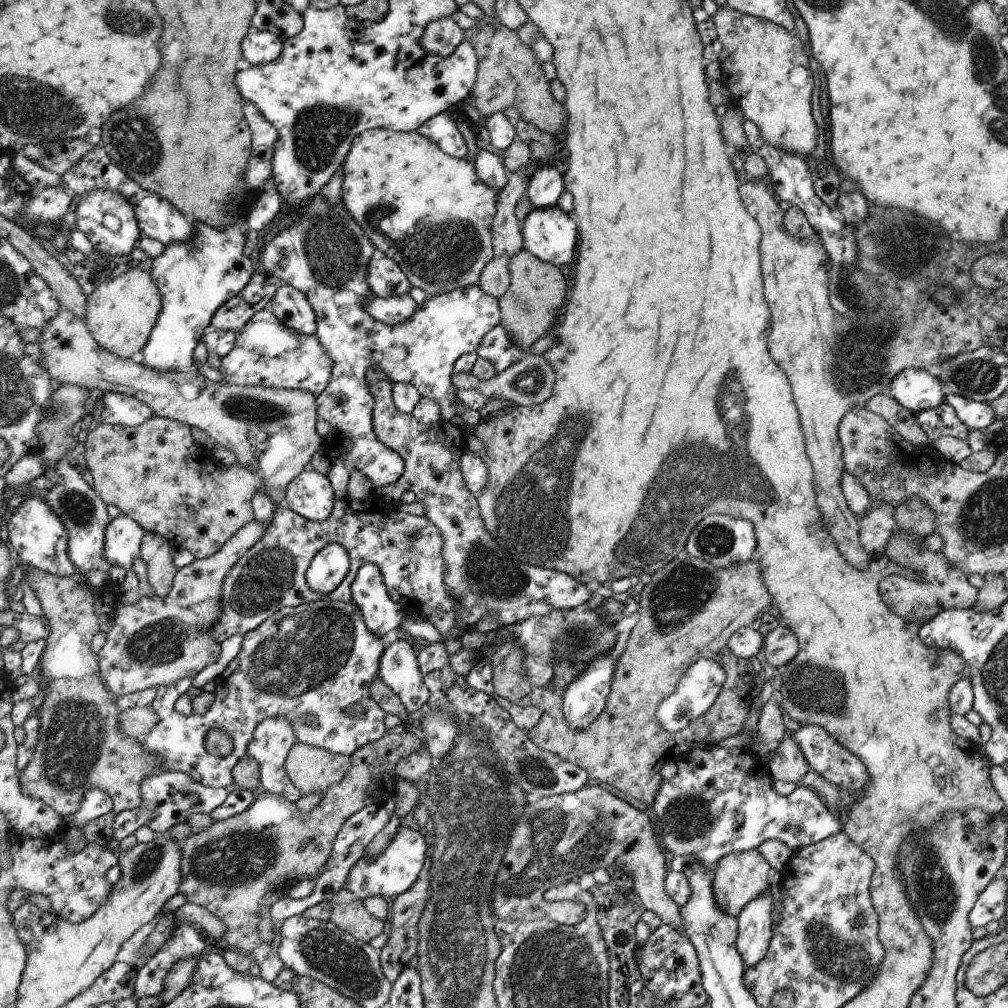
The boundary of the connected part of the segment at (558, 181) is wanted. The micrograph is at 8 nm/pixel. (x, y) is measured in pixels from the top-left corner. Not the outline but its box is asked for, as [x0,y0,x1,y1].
[526,164,565,208]

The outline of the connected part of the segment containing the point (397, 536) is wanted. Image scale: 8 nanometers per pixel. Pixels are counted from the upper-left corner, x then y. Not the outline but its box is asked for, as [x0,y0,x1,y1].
[211,491,463,643]

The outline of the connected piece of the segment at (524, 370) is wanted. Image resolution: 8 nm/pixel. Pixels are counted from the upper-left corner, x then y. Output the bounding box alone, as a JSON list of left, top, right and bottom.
[453,354,556,407]

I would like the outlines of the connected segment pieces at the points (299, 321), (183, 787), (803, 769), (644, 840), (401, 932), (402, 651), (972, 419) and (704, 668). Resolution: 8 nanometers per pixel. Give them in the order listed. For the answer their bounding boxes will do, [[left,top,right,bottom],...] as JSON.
[[268,284,318,335],[111,771,229,843],[767,733,810,784],[492,784,685,934],[379,878,431,983],[378,637,431,714],[943,394,995,431],[658,659,725,733]]

